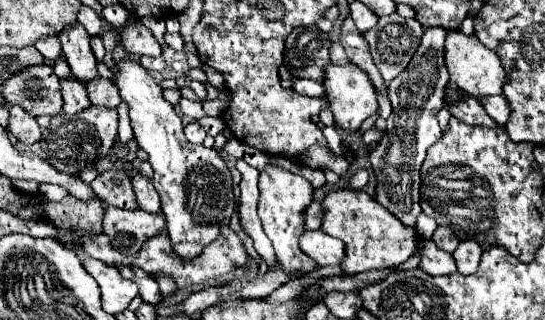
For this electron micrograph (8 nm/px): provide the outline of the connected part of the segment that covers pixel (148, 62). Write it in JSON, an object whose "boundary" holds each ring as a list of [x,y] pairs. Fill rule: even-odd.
{"boundary":[[[142,55],[142,57],[140,57],[140,63],[142,63],[142,67],[148,69],[148,71],[162,71],[162,69],[166,67],[166,63],[164,63],[162,57],[154,59],[154,57],[146,57],[146,55]]]}

